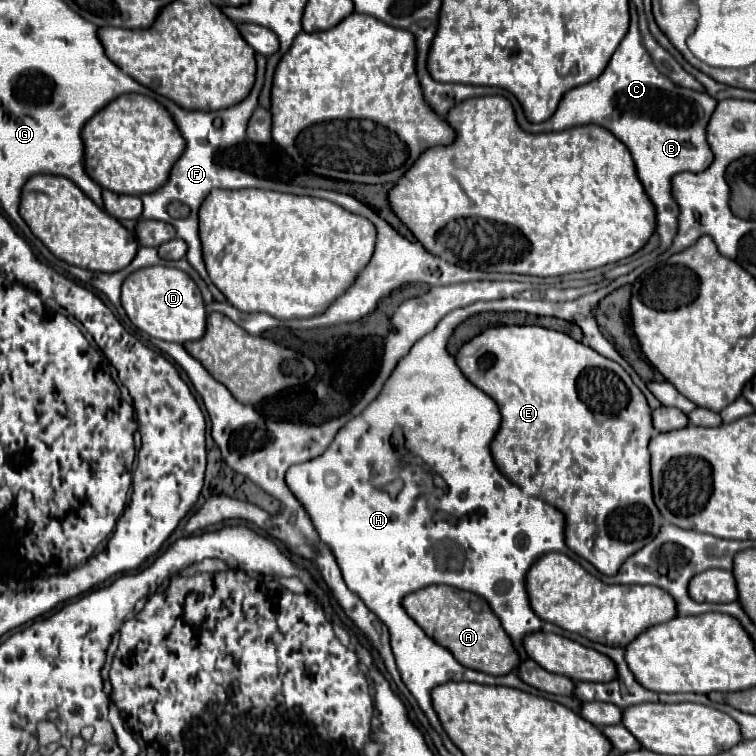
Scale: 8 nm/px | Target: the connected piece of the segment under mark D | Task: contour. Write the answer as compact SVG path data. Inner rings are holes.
M150 266L130 274L122 284L122 306L130 322L152 338L186 344L200 340L206 332L206 310L196 282L182 270Z

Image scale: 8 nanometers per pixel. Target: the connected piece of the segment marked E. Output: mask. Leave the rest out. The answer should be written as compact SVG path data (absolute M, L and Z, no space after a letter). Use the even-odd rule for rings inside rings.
M496 326L496 328L488 328L484 330L480 336L472 338L470 342L466 342L460 348L460 354L456 354L456 358L460 356L460 370L462 374L472 380L474 386L478 386L480 390L484 390L490 398L496 400L500 414L502 414L502 424L498 434L494 436L494 442L490 446L494 462L498 466L498 470L512 480L514 484L532 478L532 482L536 484L538 492L544 496L546 502L550 502L552 506L556 506L560 512L564 512L566 516L566 544L570 550L574 550L578 556L586 558L590 564L594 564L598 568L598 572L606 574L606 576L614 576L618 574L622 562L626 558L630 558L634 552L638 552L640 548L644 548L646 542L654 540L660 532L662 526L662 516L654 504L654 496L652 496L652 476L650 476L650 452L648 452L648 442L654 434L654 426L652 426L652 410L644 398L644 394L640 392L640 388L632 382L630 374L616 364L614 360L604 358L602 354L598 354L596 350L592 350L590 346L576 342L572 336L564 334L564 332L556 332L556 330L548 330L542 326Z

